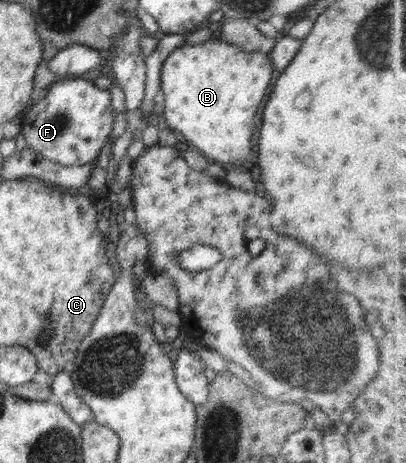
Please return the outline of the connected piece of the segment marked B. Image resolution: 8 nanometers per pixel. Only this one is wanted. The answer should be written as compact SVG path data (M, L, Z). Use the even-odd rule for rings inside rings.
M209 39L195 45L180 45L176 47L170 54L166 57L166 60L161 64L161 90L164 92L164 118L166 119L166 128L175 132L181 139L184 145L190 146L192 148L198 148L199 152L204 155L210 162L218 162L224 164L225 162L234 163L236 160L244 162L250 160L253 156L252 153L252 135L256 133L256 112L258 108L262 106L262 100L264 100L266 94L272 90L268 88L270 86L270 78L272 78L273 66L271 63L271 58L269 55L261 52L244 52L240 50L238 46L230 44L229 42L223 41L222 39Z

